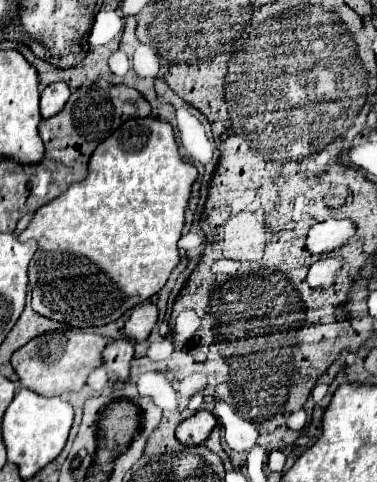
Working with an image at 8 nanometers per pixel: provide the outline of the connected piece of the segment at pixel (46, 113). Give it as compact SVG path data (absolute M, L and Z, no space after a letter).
M55 82L55 84L49 84L47 88L43 88L43 92L41 92L41 116L43 118L55 116L65 106L69 96L71 96L71 92L69 92L69 86L65 82Z

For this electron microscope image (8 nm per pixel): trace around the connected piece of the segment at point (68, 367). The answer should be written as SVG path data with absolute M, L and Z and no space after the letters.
M79 330L47 332L19 348L11 356L11 366L15 368L21 384L25 388L35 390L37 394L53 396L63 392L77 392L85 386L87 376L103 364L103 348L107 346L107 342L109 340L105 336L93 332Z

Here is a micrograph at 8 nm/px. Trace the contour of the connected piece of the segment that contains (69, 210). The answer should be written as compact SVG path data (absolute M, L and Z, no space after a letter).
M153 116L123 122L91 154L87 178L71 184L59 198L41 206L29 228L17 236L19 240L33 238L39 244L29 264L33 310L75 328L105 326L157 294L181 262L177 242L185 226L185 208L197 176L197 168L181 160L169 122Z

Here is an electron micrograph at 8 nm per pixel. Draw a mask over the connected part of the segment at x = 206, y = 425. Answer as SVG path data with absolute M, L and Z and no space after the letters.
M199 410L195 416L181 422L181 426L177 428L177 440L183 446L199 446L201 442L205 442L209 438L215 424L217 424L217 420L211 412Z

